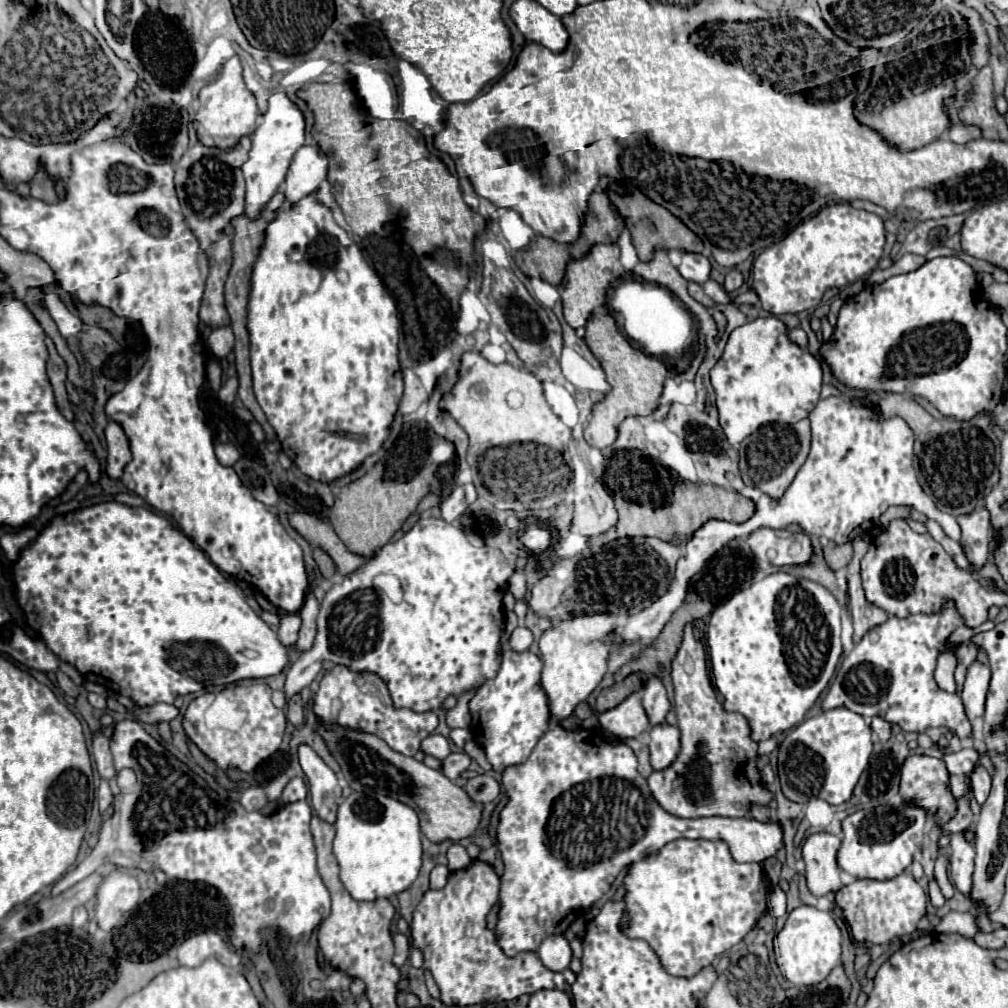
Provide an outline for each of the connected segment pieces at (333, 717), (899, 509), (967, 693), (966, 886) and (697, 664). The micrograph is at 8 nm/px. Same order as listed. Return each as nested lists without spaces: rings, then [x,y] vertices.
[[[335,666],[323,676],[319,684],[319,692],[315,694],[313,702],[315,702],[313,704],[315,714],[321,716],[325,722],[337,722],[345,728],[371,732],[383,738],[389,744],[389,748],[405,756],[415,756],[421,740],[433,734],[433,730],[437,728],[435,712],[417,714],[405,708],[399,708],[399,710],[393,708],[389,690],[379,676],[371,672],[351,672],[345,666]]]
[[[891,506],[883,516],[881,516],[881,524],[887,526],[891,520],[895,518],[909,518],[911,516],[911,508],[907,506]]]
[[[973,662],[963,684],[963,692],[961,692],[963,704],[965,708],[971,708],[971,714],[979,714],[979,716],[983,714],[989,680],[991,680],[991,670],[979,662]]]
[[[963,834],[951,838],[951,880],[961,894],[969,894],[973,874],[973,846]]]
[[[691,624],[683,630],[683,642],[671,664],[671,680],[675,688],[673,708],[677,714],[677,724],[681,728],[681,748],[671,766],[667,770],[653,770],[647,778],[649,788],[655,800],[671,814],[681,818],[701,818],[701,816],[727,816],[727,818],[743,818],[749,814],[751,806],[767,806],[775,794],[765,788],[761,782],[761,772],[757,770],[757,742],[751,740],[751,728],[747,718],[737,712],[727,712],[723,704],[717,700],[717,694],[709,680],[705,646],[693,638]]]

